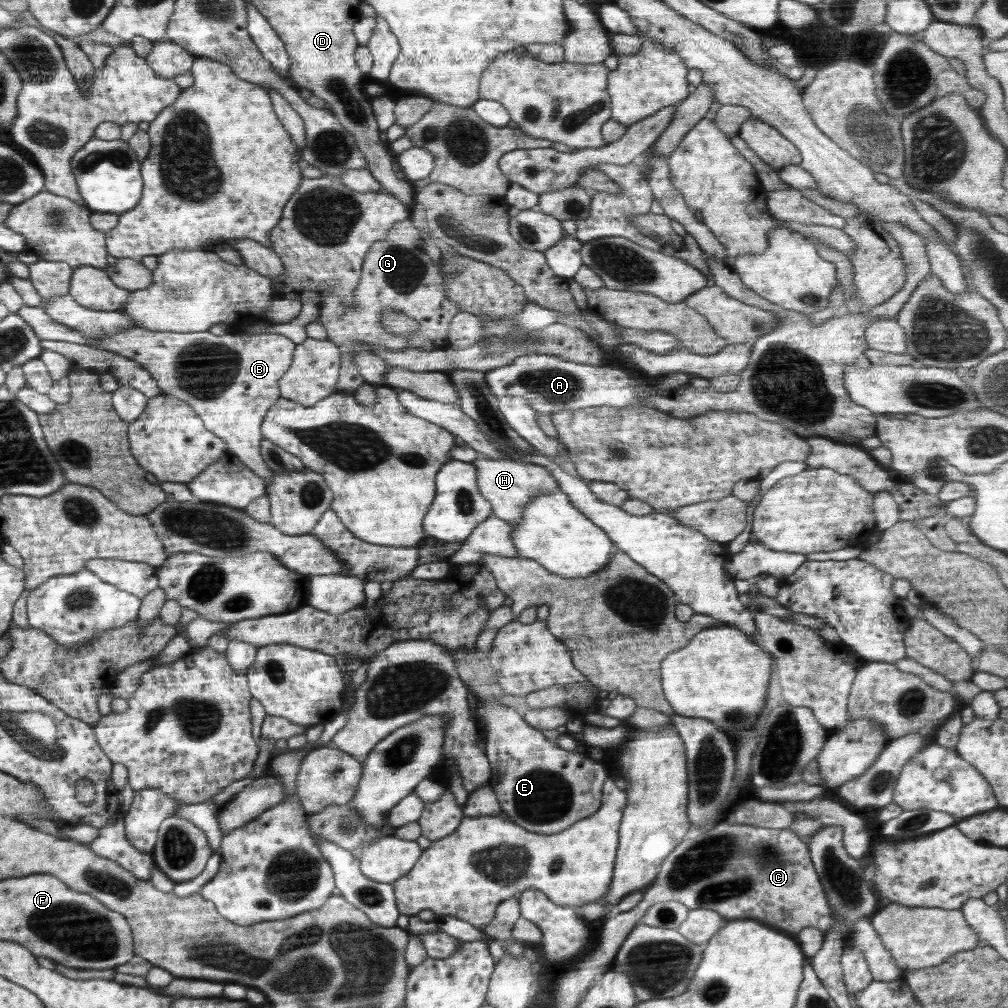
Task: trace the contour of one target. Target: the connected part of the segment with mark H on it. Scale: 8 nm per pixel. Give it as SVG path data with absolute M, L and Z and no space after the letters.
M477 458L471 462L478 472L478 490L492 504L492 514L518 526L522 522L522 512L526 504L536 498L536 494L549 494L559 491L556 478L552 477L543 466L522 463L520 460Z

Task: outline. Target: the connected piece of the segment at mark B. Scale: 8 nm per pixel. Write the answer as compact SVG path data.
M136 327L120 330L118 334L111 336L103 336L99 338L98 346L141 363L154 375L162 392L174 395L192 407L192 410L202 419L206 429L226 442L228 452L240 458L247 468L265 484L272 480L274 473L268 468L260 453L260 442L263 438L260 425L262 425L264 414L281 397L278 381L291 366L296 348L294 342L280 334L250 335L245 331L235 331L215 336L209 331L176 333L175 331L150 331Z

